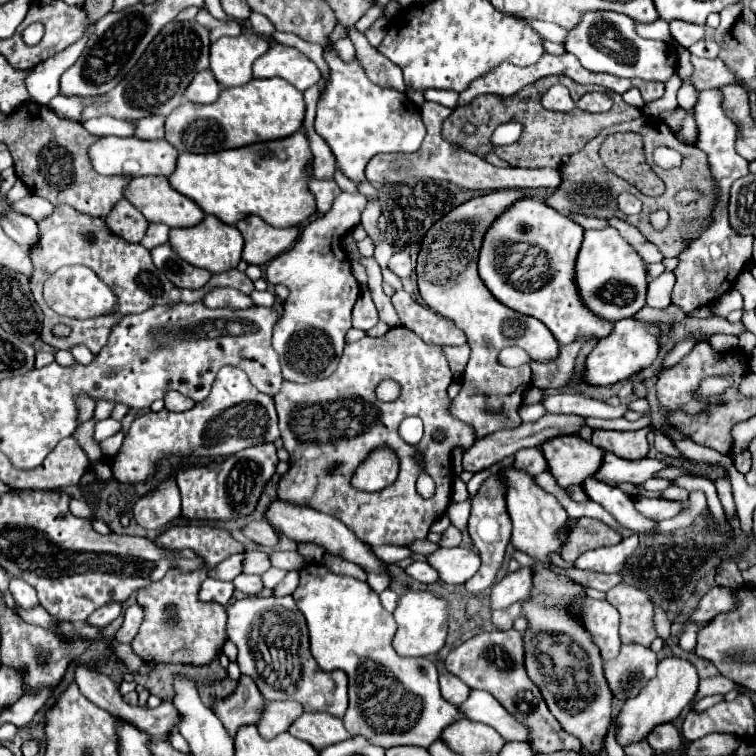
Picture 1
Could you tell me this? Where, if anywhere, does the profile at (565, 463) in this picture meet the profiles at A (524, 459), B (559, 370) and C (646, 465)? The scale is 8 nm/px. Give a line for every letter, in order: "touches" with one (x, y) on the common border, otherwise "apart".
A: touches (544, 456)
B: apart
C: touches (600, 465)

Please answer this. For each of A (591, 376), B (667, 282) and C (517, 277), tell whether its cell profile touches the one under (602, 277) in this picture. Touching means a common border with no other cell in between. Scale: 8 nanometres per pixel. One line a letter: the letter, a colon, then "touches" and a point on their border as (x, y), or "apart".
A: touches (622, 319)
B: touches (646, 292)
C: touches (576, 288)

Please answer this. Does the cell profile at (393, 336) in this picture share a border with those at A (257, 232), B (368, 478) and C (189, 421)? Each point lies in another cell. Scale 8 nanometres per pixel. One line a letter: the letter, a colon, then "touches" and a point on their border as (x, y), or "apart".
A: apart
B: touches (365, 460)
C: touches (277, 416)

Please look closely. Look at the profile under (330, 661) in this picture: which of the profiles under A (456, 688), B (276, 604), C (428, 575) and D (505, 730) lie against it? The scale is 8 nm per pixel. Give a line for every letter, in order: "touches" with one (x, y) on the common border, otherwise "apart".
A: touches (441, 694)
B: touches (315, 660)
C: apart
D: touches (460, 712)

